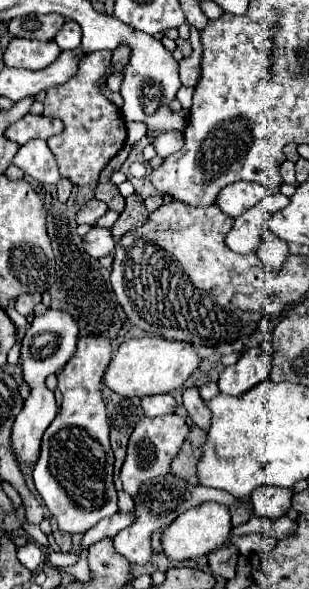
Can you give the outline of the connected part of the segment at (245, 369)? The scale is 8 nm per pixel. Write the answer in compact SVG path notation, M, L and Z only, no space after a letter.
M249 348L233 366L227 366L219 376L219 390L229 396L239 396L269 376L271 358L261 348Z

